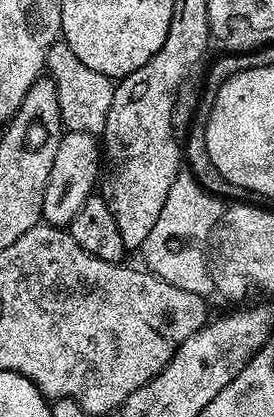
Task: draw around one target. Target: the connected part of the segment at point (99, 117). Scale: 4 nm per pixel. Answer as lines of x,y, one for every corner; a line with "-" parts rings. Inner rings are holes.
62,39
49,47
45,69
57,87
57,103
64,130
69,133
102,134
109,115
109,103
113,103
115,94
112,78
93,71
93,67
85,67
85,63
73,55
67,42

